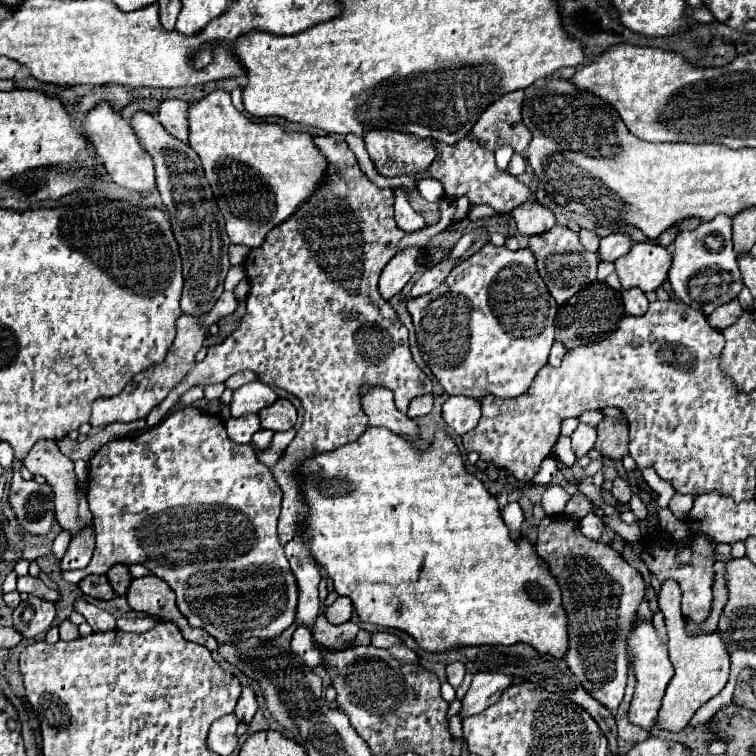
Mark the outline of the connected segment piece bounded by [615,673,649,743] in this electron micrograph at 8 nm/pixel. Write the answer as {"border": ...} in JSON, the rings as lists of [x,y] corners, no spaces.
{"border":[[[629,673],[627,691],[625,691],[625,697],[623,697],[623,701],[617,709],[617,715],[615,715],[615,721],[617,721],[617,727],[619,727],[619,739],[623,739],[627,743],[637,743],[637,741],[643,741],[645,737],[649,737],[649,731],[635,727],[627,717],[627,709],[629,709],[631,697],[633,697],[633,689],[635,689],[635,673]]]}

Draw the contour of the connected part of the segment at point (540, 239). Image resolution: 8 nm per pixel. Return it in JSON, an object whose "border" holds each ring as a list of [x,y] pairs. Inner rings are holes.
{"border":[[[555,225],[551,231],[543,233],[543,235],[535,235],[529,237],[529,249],[533,251],[535,259],[537,259],[537,269],[541,279],[545,281],[549,293],[553,295],[553,299],[557,303],[567,301],[569,297],[573,297],[579,289],[583,289],[587,283],[595,281],[597,275],[597,265],[599,259],[595,253],[587,253],[583,249],[583,245],[579,243],[577,233],[569,231],[567,227]]]}

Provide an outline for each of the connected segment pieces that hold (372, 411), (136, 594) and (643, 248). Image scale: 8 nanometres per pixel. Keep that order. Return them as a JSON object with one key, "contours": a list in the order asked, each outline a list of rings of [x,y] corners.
{"contours":[[[[383,387],[365,389],[363,411],[369,417],[369,425],[373,427],[385,427],[395,435],[405,435],[407,439],[421,437],[419,425],[395,407],[393,393],[389,389]]],[[[145,575],[145,577],[133,579],[125,597],[127,597],[131,609],[143,611],[147,615],[157,615],[163,621],[177,623],[177,627],[189,641],[195,641],[195,643],[207,647],[211,653],[215,653],[219,649],[219,643],[209,633],[193,629],[187,623],[187,619],[179,613],[179,609],[175,605],[175,593],[169,589],[169,585],[163,579],[159,579],[155,575]]],[[[635,243],[631,251],[615,261],[615,273],[623,289],[639,287],[643,293],[655,291],[671,267],[669,249],[655,243]]]]}

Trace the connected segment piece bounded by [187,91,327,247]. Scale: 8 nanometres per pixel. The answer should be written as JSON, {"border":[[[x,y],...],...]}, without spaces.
{"border":[[[213,91],[207,97],[189,103],[187,119],[189,145],[201,157],[205,177],[213,189],[219,211],[225,217],[225,229],[233,245],[259,247],[265,235],[275,225],[285,221],[297,209],[297,205],[301,205],[301,201],[305,201],[317,189],[321,177],[325,175],[327,161],[313,145],[309,133],[285,131],[279,123],[255,123],[247,119],[233,107],[231,95],[227,91]]]}

